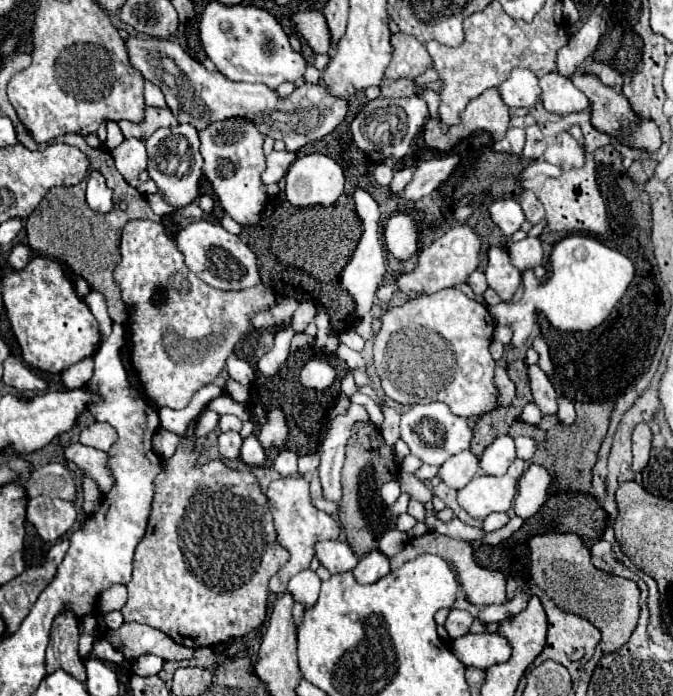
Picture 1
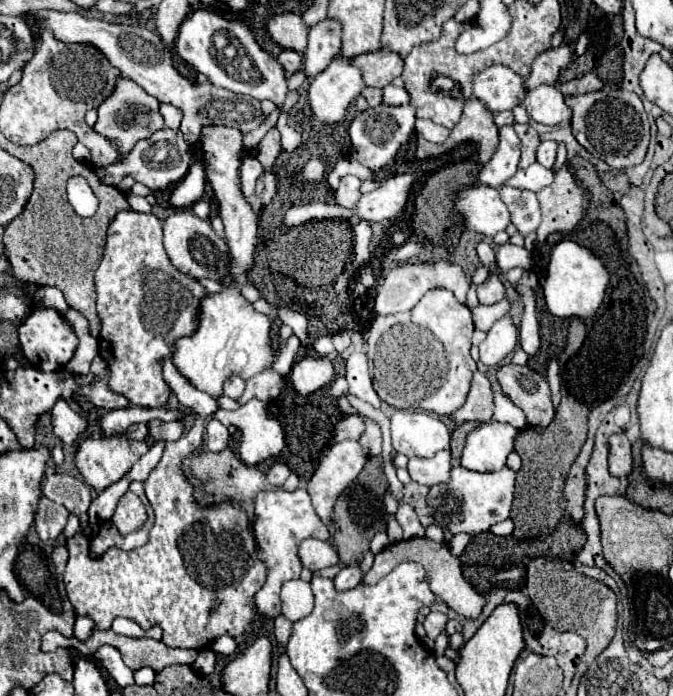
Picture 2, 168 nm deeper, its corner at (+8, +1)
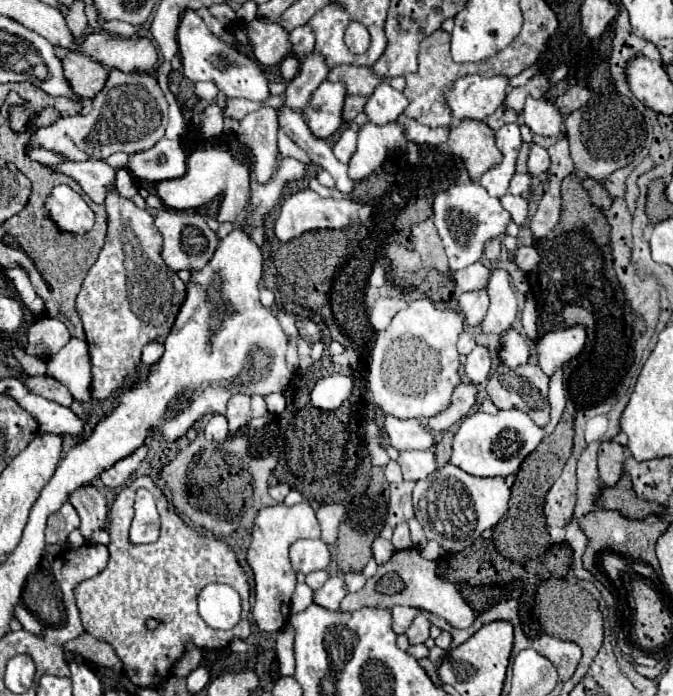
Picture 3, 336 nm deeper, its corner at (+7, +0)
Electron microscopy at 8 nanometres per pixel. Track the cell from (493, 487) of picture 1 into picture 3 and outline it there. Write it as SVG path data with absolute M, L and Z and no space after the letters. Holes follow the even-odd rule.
M446 464L432 472L428 478L416 482L414 514L428 540L438 542L446 552L460 552L468 544L472 544L484 530L496 526L496 522L508 510L508 498L510 488L504 484L502 478L476 478L454 464ZM490 482L494 490L488 490ZM498 486L504 486L504 498L496 490Z

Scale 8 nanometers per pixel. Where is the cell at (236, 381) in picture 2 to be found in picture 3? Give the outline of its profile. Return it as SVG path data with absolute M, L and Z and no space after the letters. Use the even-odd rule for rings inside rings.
M234 394L234 396L230 398L230 402L228 402L226 418L228 418L230 434L234 434L236 430L240 430L242 426L248 426L248 424L252 422L250 396L244 396L244 394Z

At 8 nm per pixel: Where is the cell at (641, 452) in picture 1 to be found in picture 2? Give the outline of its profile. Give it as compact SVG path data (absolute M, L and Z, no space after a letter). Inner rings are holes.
M615 433L609 437L609 471L615 477L625 477L633 469L633 457L631 457L631 443L625 433Z

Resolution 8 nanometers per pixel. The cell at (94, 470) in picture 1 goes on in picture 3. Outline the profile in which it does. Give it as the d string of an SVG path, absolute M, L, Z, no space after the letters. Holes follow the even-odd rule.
M140 446L134 454L130 454L128 458L124 458L120 462L116 462L112 468L104 470L102 476L100 476L100 480L108 488L118 488L118 486L122 486L138 470L138 466L140 466L140 462L144 458L146 458L146 446Z

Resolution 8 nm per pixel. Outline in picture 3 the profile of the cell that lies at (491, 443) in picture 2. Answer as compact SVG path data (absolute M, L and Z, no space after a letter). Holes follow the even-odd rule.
M498 410L496 414L474 412L466 416L464 422L458 426L454 440L452 440L452 458L450 462L472 476L492 476L492 478L506 478L516 474L524 458L546 438L548 434L544 428L538 428L528 414L520 410Z

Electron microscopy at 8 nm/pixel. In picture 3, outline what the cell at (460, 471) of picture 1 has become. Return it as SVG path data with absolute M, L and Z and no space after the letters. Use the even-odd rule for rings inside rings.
M432 450L400 452L398 464L402 468L404 480L414 480L414 482L428 478L428 474L432 474L436 470L436 458L434 458Z

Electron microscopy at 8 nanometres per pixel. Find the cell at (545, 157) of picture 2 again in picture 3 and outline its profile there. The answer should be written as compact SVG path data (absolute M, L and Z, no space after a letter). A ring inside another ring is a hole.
M532 144L530 148L530 154L528 154L528 174L530 176L538 176L542 172L546 172L550 166L550 156L544 148Z

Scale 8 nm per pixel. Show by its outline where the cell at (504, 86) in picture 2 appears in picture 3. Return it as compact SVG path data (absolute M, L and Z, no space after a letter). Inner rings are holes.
M476 74L458 78L452 88L446 90L444 100L454 120L484 120L498 106L502 106L508 92L508 78L492 76L482 78Z

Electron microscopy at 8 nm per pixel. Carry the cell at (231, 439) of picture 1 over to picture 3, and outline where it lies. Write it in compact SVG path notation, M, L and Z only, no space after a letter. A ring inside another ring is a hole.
M214 414L214 416L208 420L206 428L204 428L204 436L206 436L208 440L214 440L214 442L226 440L226 438L228 438L228 422L226 422L226 418L224 418L222 414Z

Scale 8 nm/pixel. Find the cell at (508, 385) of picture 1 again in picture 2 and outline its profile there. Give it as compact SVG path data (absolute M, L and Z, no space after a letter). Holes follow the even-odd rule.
M477 371L471 381L471 391L467 397L467 403L453 413L451 417L455 423L465 423L465 421L489 421L493 417L493 387L487 379L485 373Z

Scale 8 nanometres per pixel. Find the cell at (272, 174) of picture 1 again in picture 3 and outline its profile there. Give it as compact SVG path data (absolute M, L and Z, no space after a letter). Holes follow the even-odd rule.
M210 148L210 150L196 150L186 160L186 174L182 178L164 180L158 184L158 196L168 208L174 210L190 210L198 208L206 202L210 202L216 196L222 196L220 210L216 220L222 222L234 222L236 216L244 210L248 200L248 166L240 164L230 156L228 150L222 148Z

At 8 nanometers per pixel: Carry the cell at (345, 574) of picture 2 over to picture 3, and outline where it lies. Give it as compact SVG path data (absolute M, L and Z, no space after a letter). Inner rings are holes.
M330 576L322 588L314 590L314 604L326 610L338 610L344 596L346 596L346 584L342 576Z

